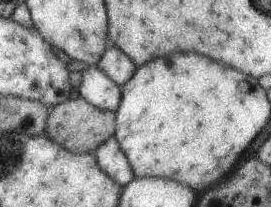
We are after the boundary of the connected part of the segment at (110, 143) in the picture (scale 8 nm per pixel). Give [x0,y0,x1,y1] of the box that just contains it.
[93,136,135,187]

